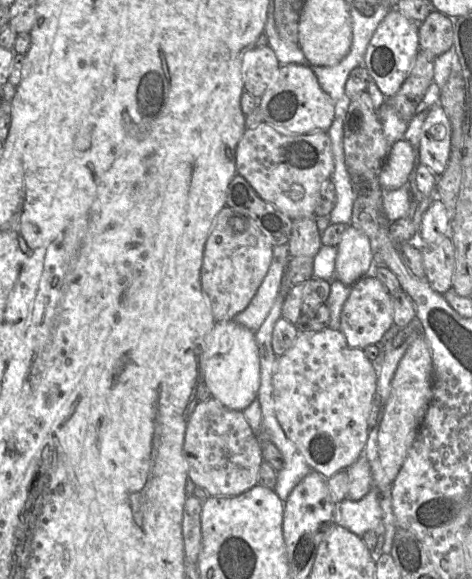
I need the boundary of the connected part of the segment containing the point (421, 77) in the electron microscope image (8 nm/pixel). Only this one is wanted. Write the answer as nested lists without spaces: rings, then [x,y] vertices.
[[[418,51],[414,65],[399,88],[391,97],[387,97],[397,113],[406,121],[416,114],[416,108],[433,82],[434,60],[423,51]]]

